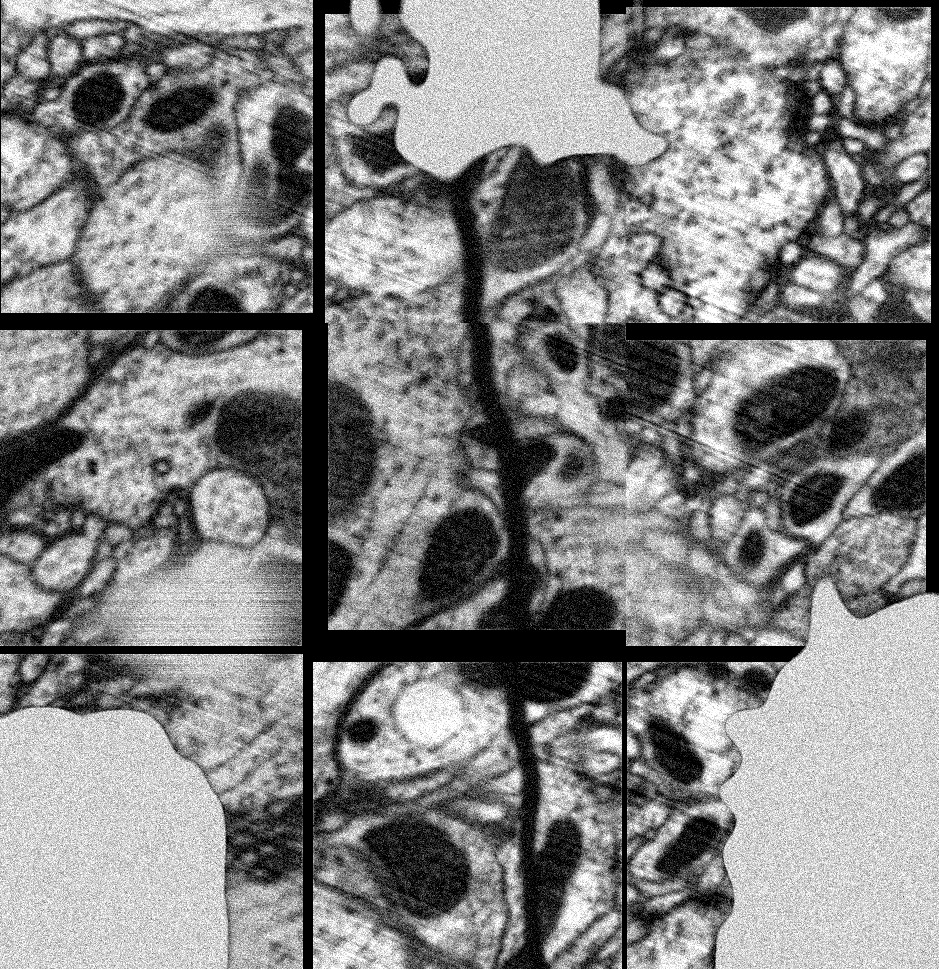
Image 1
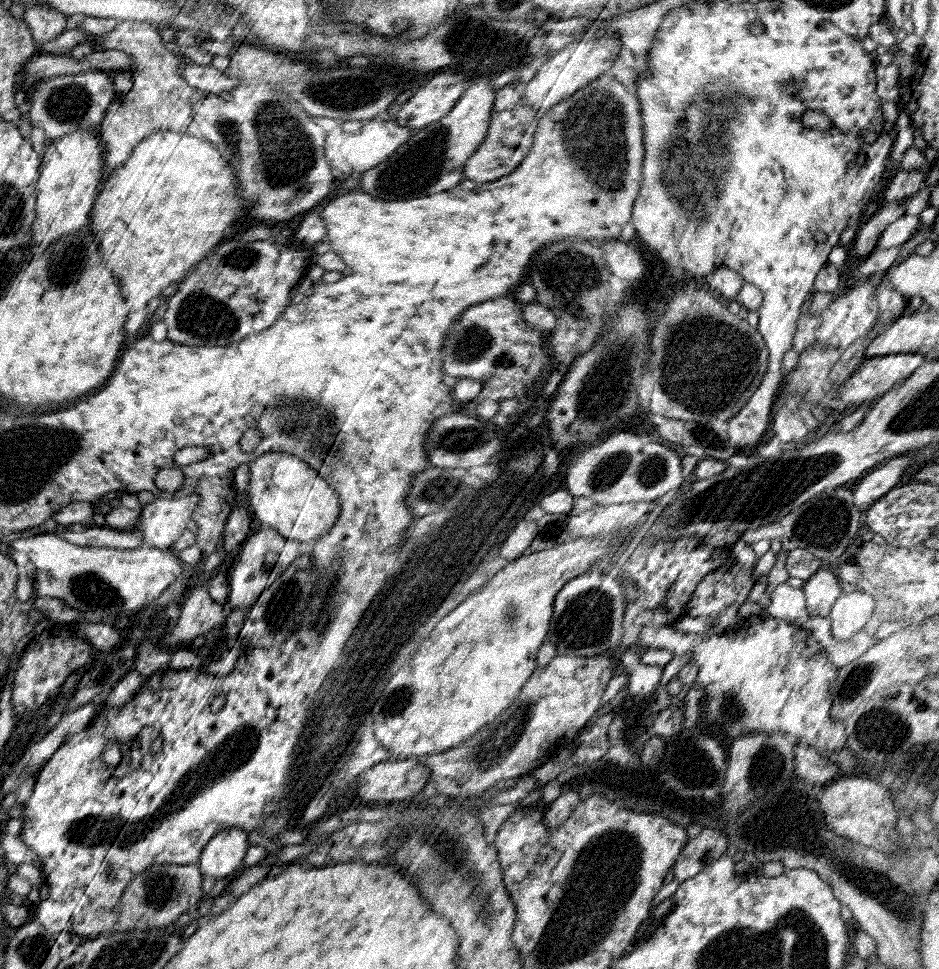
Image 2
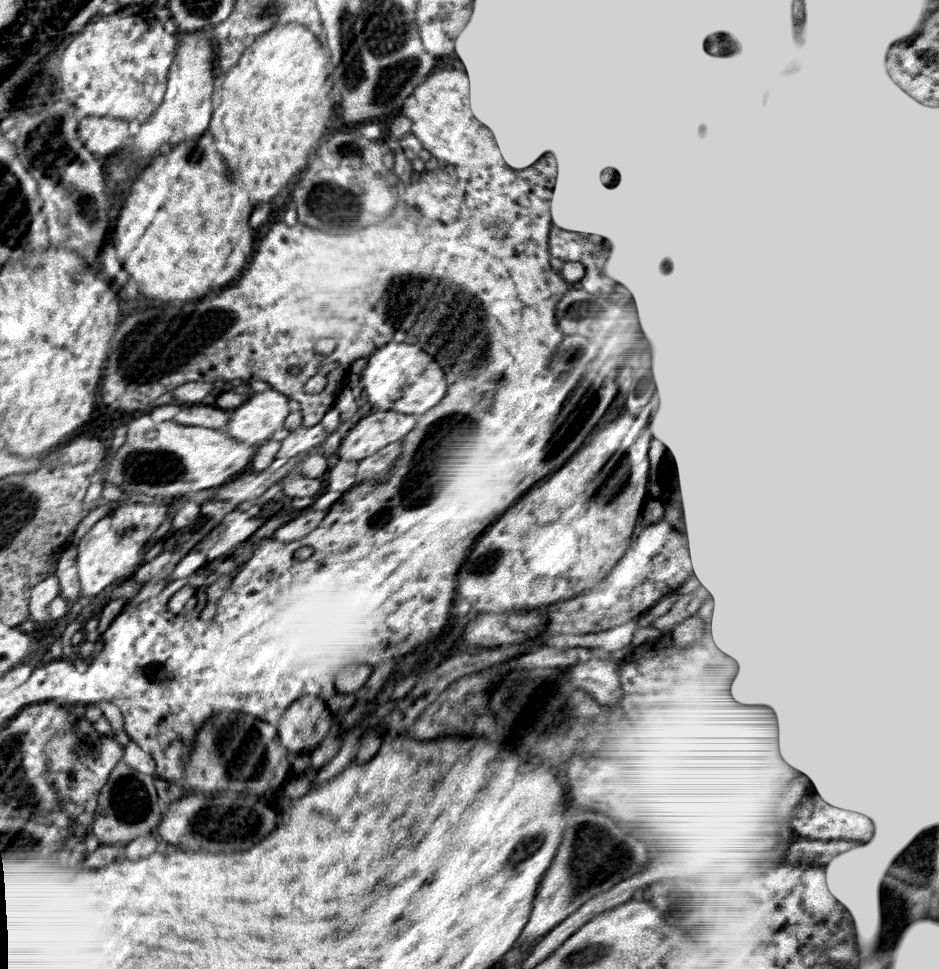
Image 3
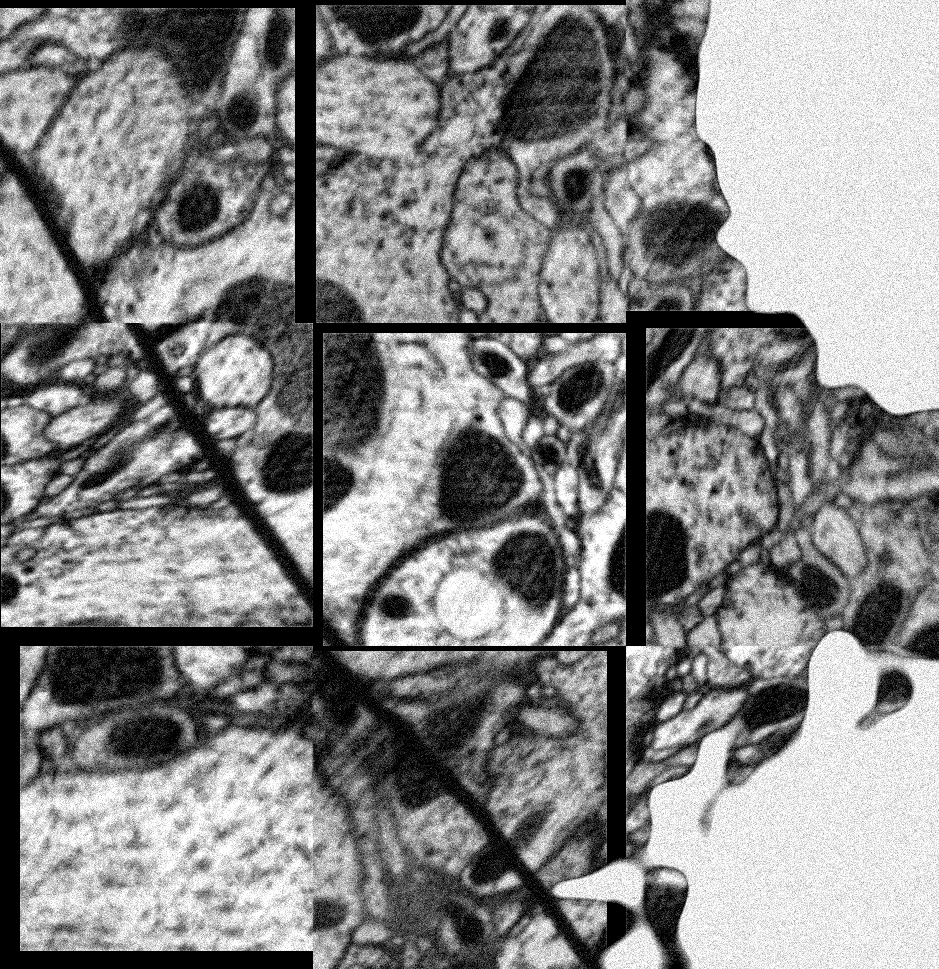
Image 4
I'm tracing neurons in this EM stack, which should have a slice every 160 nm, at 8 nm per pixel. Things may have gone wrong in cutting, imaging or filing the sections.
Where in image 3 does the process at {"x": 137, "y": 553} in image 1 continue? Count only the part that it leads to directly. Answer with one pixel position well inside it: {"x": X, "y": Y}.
{"x": 304, "y": 439}

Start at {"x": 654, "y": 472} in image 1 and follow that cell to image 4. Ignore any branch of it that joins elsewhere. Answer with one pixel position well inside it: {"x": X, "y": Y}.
{"x": 704, "y": 378}

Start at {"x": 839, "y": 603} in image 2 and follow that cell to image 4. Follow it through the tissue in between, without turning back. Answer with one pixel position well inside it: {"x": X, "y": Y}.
{"x": 834, "y": 532}

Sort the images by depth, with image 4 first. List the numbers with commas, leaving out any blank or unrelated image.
4, 1, 3, 2

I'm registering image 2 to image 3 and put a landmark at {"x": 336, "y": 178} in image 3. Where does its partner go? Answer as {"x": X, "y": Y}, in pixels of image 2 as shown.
{"x": 214, "y": 290}

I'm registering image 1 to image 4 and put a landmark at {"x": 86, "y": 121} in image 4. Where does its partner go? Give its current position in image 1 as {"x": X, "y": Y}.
{"x": 95, "y": 249}

